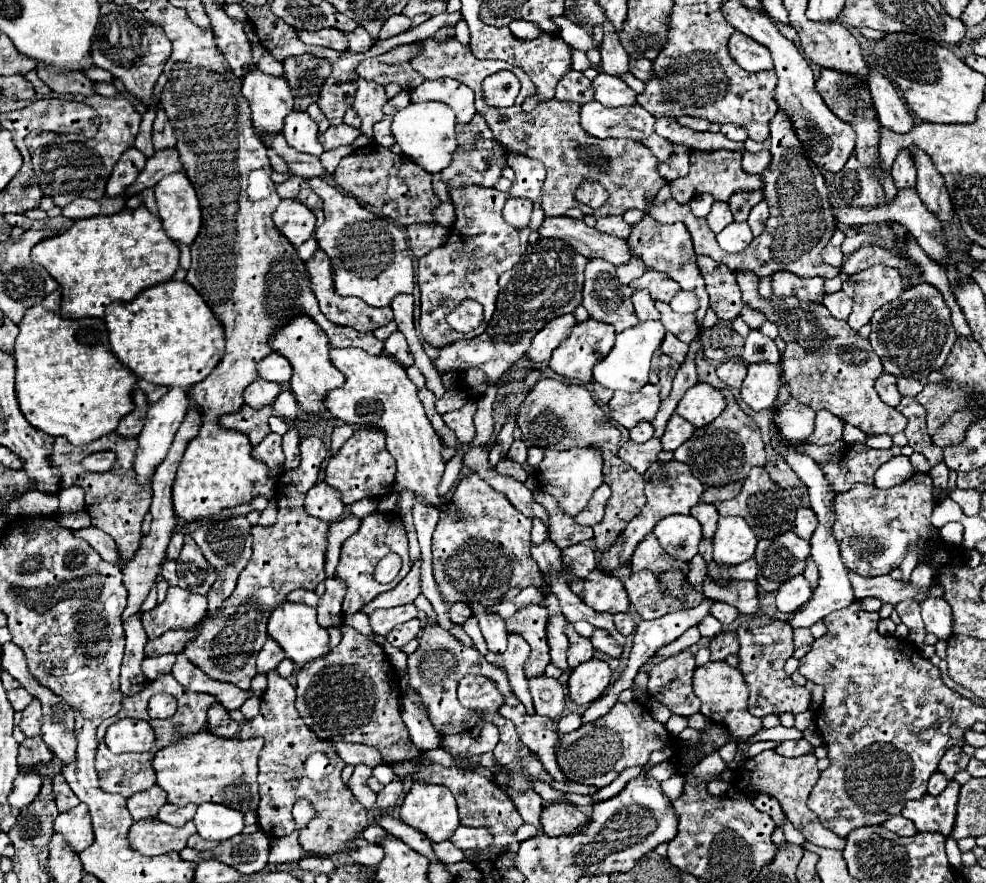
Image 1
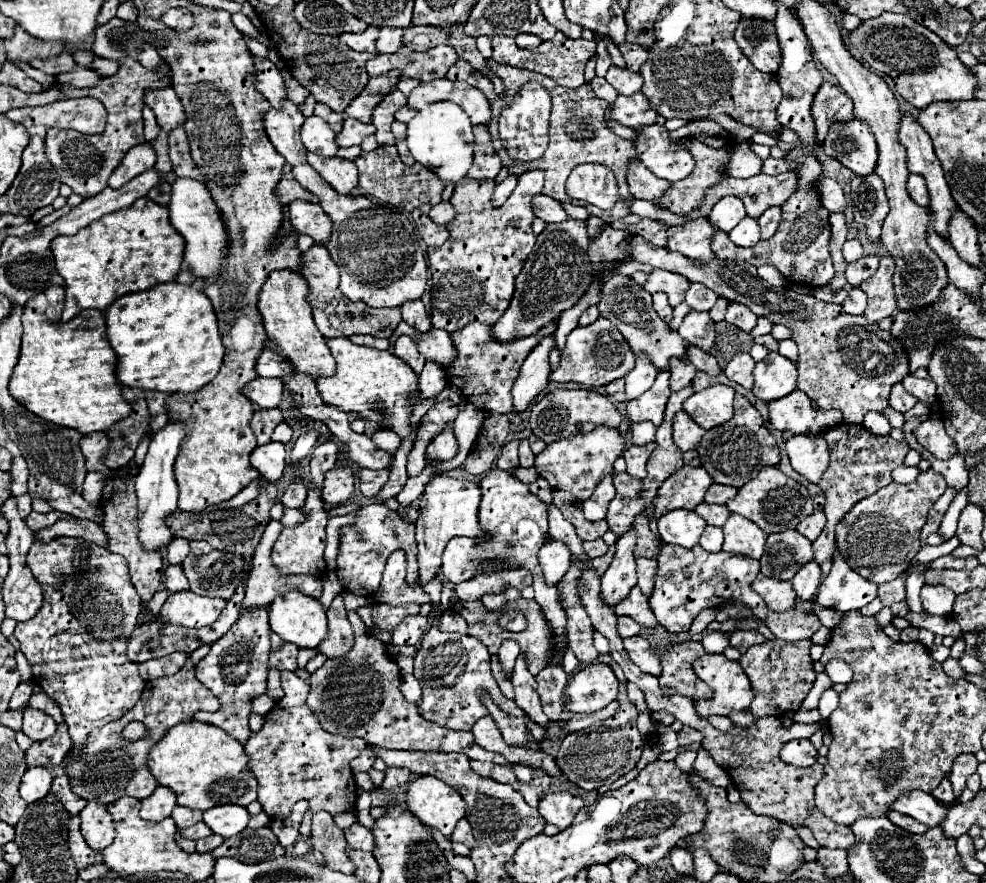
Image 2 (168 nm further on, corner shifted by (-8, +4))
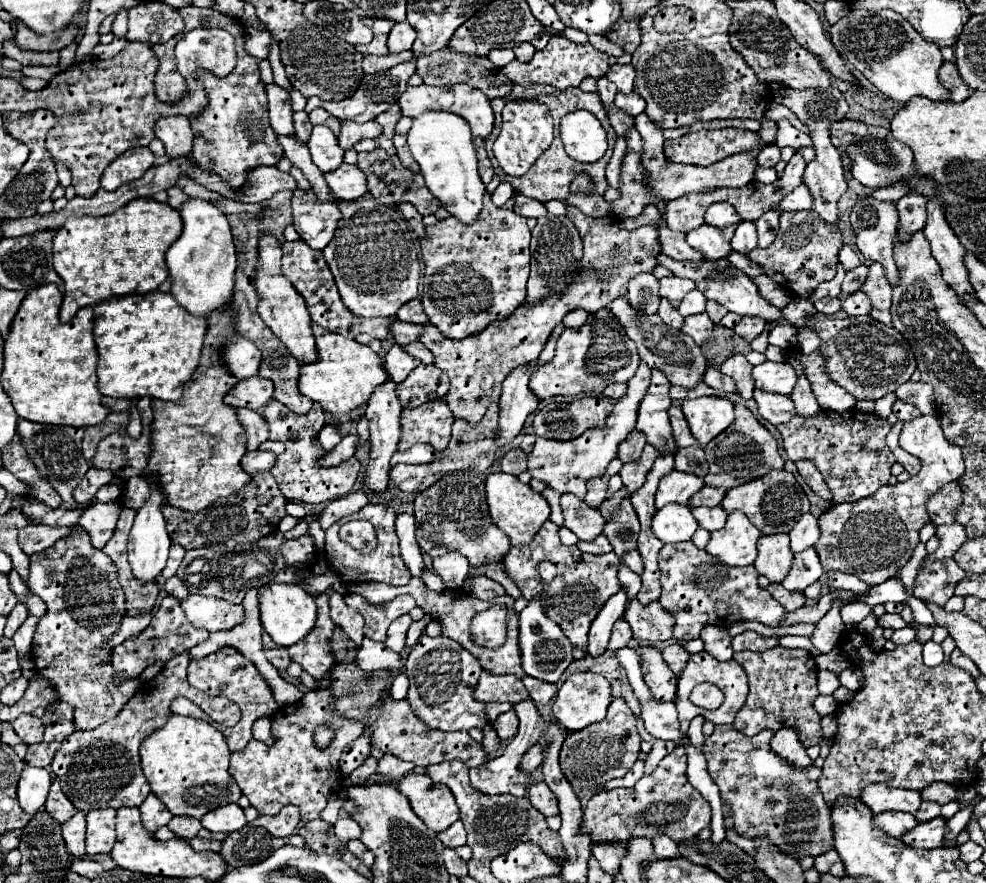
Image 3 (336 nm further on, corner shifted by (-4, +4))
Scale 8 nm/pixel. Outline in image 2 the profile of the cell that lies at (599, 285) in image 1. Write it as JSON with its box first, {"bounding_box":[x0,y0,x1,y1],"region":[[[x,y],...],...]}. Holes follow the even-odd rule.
{"bounding_box":[599,274,687,372],"region":[[[615,274],[611,276],[603,288],[601,288],[601,300],[599,300],[599,312],[603,318],[611,320],[611,324],[625,336],[629,342],[631,350],[635,354],[647,354],[651,358],[651,364],[661,372],[669,370],[669,360],[679,358],[685,360],[687,356],[687,342],[679,338],[679,332],[671,330],[657,314],[653,308],[651,294],[645,292],[641,286],[637,286],[629,276]]]}

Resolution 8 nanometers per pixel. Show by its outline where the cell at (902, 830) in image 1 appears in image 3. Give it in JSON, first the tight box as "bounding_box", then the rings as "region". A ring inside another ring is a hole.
{"bounding_box":[875,812,919,838],"region":[[[881,812],[881,814],[875,814],[875,824],[881,830],[885,830],[887,834],[891,834],[895,838],[901,838],[903,834],[911,832],[919,822],[911,814],[903,814],[903,812]]]}

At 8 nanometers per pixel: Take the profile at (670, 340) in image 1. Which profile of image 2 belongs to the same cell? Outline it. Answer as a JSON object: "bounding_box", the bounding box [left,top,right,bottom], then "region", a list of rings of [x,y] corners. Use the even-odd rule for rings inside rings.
{"bounding_box":[687,346,721,376],"region":[[[689,346],[687,348],[687,360],[693,366],[697,366],[697,370],[701,370],[701,372],[705,372],[709,376],[717,376],[721,372],[717,360],[711,354],[707,354],[707,352],[703,352],[703,350],[695,348],[695,346]]]}

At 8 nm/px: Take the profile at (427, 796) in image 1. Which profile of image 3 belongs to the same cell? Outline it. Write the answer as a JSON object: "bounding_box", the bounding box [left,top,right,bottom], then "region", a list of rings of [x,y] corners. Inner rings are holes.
{"bounding_box":[399,774,459,832],"region":[[[407,774],[399,782],[399,790],[409,798],[413,812],[433,832],[441,832],[459,820],[459,808],[451,790],[431,782],[427,774]]]}

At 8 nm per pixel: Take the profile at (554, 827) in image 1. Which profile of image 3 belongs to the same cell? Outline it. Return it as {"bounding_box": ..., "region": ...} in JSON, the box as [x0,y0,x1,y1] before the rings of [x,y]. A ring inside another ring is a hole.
{"bounding_box":[529,782,559,816],"region":[[[543,782],[531,784],[529,786],[529,800],[543,816],[559,816],[557,796],[549,790],[547,784],[543,784]]]}

